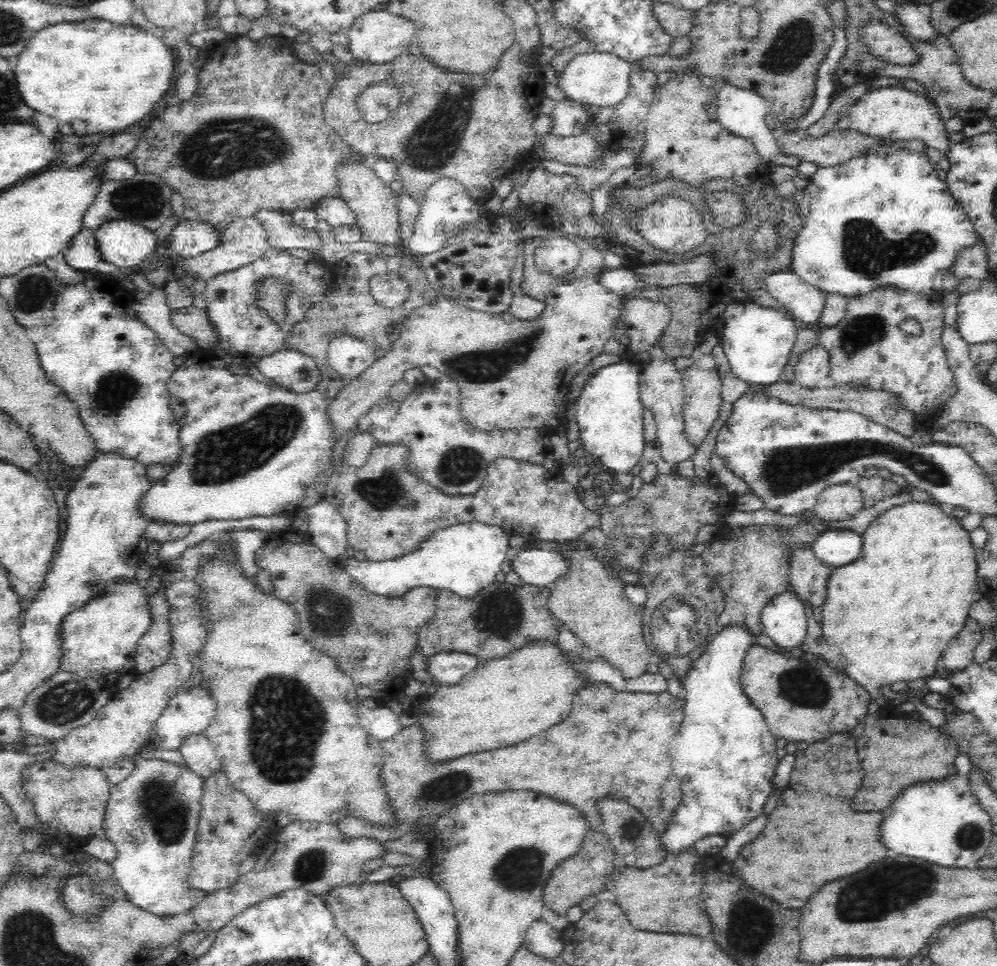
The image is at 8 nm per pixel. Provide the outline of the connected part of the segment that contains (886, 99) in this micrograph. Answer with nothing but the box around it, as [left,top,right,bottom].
[849,84,948,156]

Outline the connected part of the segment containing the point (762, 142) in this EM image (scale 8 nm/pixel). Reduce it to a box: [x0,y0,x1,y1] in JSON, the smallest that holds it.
[713,79,797,168]

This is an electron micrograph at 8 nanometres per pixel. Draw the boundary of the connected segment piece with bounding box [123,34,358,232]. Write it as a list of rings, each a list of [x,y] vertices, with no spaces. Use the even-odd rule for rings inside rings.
[[[227,35],[223,39],[216,42],[213,46],[209,47],[206,51],[206,63],[200,69],[200,82],[198,82],[198,90],[194,94],[191,99],[183,100],[176,106],[167,106],[166,110],[164,110],[164,114],[159,116],[157,119],[154,119],[154,122],[149,122],[146,128],[142,128],[140,132],[135,132],[135,139],[136,139],[136,146],[132,149],[126,156],[123,156],[126,162],[129,162],[138,173],[152,173],[158,175],[163,181],[166,186],[170,187],[170,190],[174,194],[178,194],[180,198],[182,198],[182,202],[184,202],[184,218],[188,218],[188,220],[195,220],[196,222],[206,223],[207,225],[212,225],[216,227],[218,230],[223,232],[232,224],[232,222],[236,222],[236,220],[242,220],[244,218],[254,218],[258,212],[262,212],[262,210],[274,210],[284,213],[294,211],[297,209],[302,210],[312,210],[315,208],[317,203],[319,203],[323,198],[326,197],[337,197],[338,194],[338,184],[336,184],[335,178],[333,178],[333,168],[340,162],[340,160],[344,160],[344,158],[348,158],[350,154],[352,156],[358,156],[354,150],[351,149],[346,143],[343,142],[343,139],[337,134],[334,130],[334,127],[326,121],[324,118],[324,111],[322,106],[322,101],[325,99],[327,92],[329,91],[329,84],[322,78],[322,74],[320,73],[320,69],[314,65],[310,64],[302,59],[299,59],[295,56],[293,52],[293,41],[284,37],[284,35],[269,35],[260,40],[252,40],[247,35]]]

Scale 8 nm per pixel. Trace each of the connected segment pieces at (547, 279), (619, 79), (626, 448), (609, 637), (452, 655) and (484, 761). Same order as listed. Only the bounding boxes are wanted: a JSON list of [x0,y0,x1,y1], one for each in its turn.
[[520,237,560,302],[554,52,632,107],[572,362,643,474],[548,549,656,682],[428,651,482,685],[338,681,683,842]]

